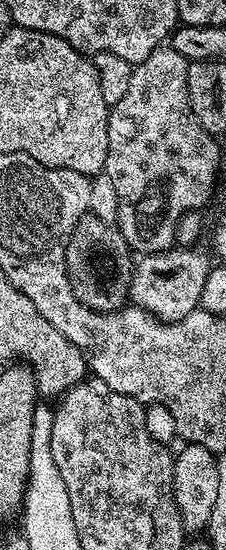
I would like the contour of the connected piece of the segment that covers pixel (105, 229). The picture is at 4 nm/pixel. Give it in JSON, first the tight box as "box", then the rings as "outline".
{"box":[66,214,135,312],"outline":[[[87,214],[76,222],[66,247],[66,273],[72,294],[93,312],[118,312],[130,300],[130,283],[134,277],[135,257],[126,239],[114,224]]]}

